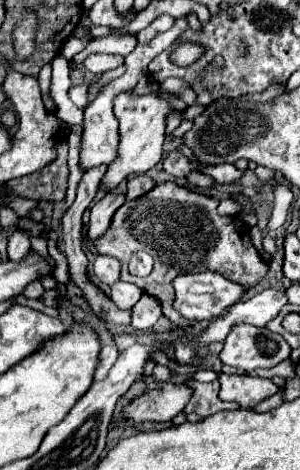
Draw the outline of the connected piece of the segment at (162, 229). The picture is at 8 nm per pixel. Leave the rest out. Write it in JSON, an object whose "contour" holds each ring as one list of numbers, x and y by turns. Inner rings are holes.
{"contour":[[172,181,156,185,146,195,126,201,112,217,112,223,104,235,94,239,98,253,112,255,122,261,122,281,138,285,144,293,156,297,162,305,164,315,176,325,186,327,192,323,182,323,182,317,172,309,172,279,186,273,218,271,226,279,254,287,268,273,268,263,262,261,260,253,250,241,250,227,238,217,222,217,216,213,218,201,200,193,192,193],[146,251,154,257,154,269,144,283,140,277,130,275,128,261,132,253]]}

